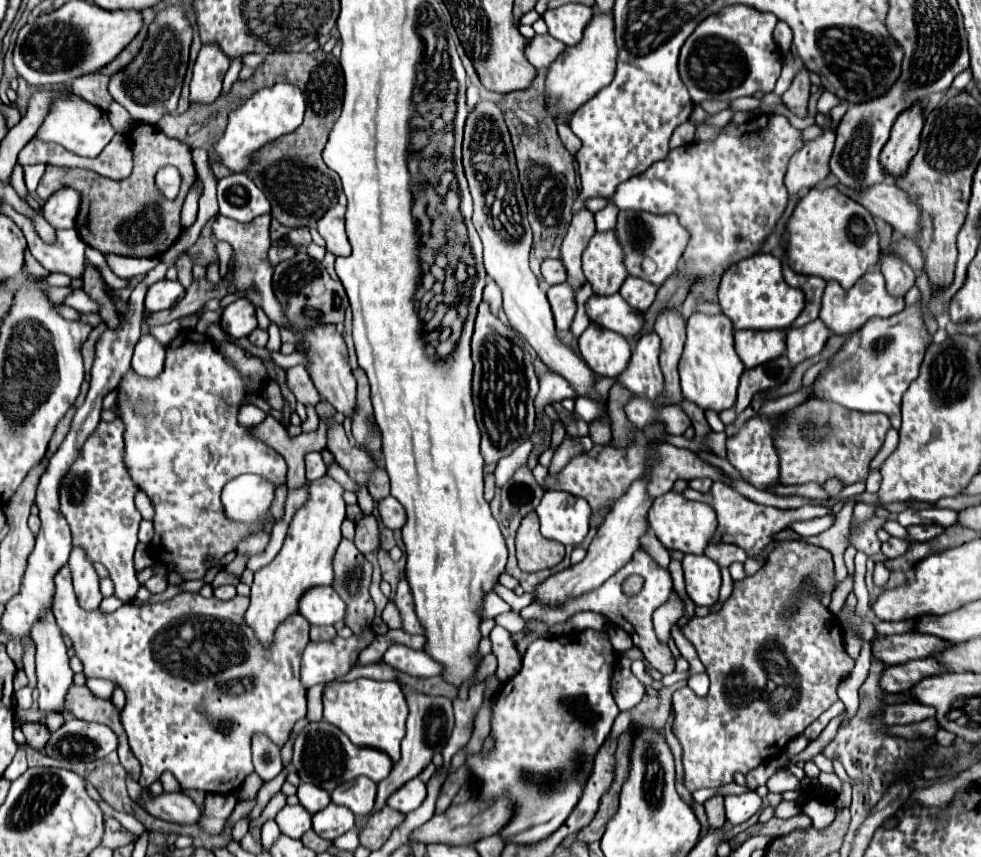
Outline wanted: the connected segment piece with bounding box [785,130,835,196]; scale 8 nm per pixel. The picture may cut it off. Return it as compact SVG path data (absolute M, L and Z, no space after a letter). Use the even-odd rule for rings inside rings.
M825 130L821 138L807 142L803 150L791 156L785 174L785 186L789 196L803 194L829 174L829 158L833 152L833 144L835 134L831 130Z

